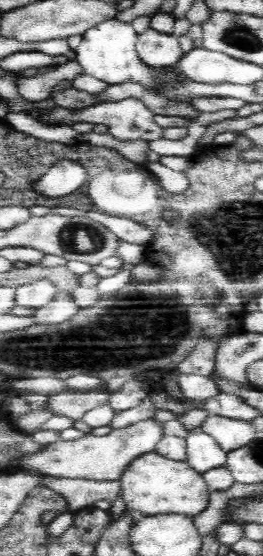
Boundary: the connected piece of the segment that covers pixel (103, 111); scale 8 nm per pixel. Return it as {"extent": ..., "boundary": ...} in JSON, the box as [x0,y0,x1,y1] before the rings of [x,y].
{"extent":[43,96,166,140],"boundary":[[[124,96],[120,100],[106,101],[91,106],[86,110],[69,111],[68,109],[56,109],[53,113],[43,116],[43,120],[70,120],[72,122],[92,122],[105,124],[112,136],[118,138],[143,138],[144,140],[156,140],[164,136],[166,126],[160,126],[155,119],[155,112],[145,103],[141,96]]]}

